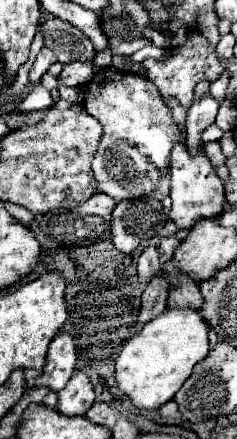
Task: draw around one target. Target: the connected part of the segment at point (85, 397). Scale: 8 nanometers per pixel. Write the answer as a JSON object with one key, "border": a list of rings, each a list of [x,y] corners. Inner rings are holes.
{"border":[[[76,370],[70,382],[58,392],[58,406],[66,416],[84,416],[86,410],[94,404],[96,394],[90,384],[90,378],[86,376],[84,370]]]}

